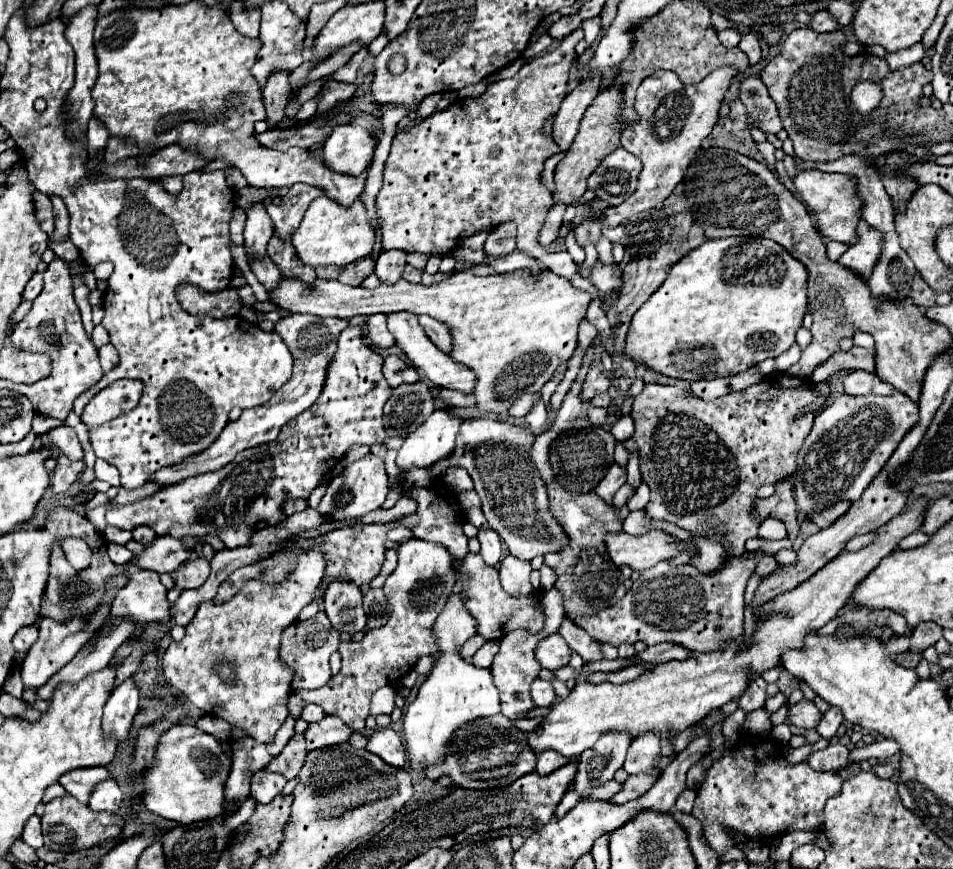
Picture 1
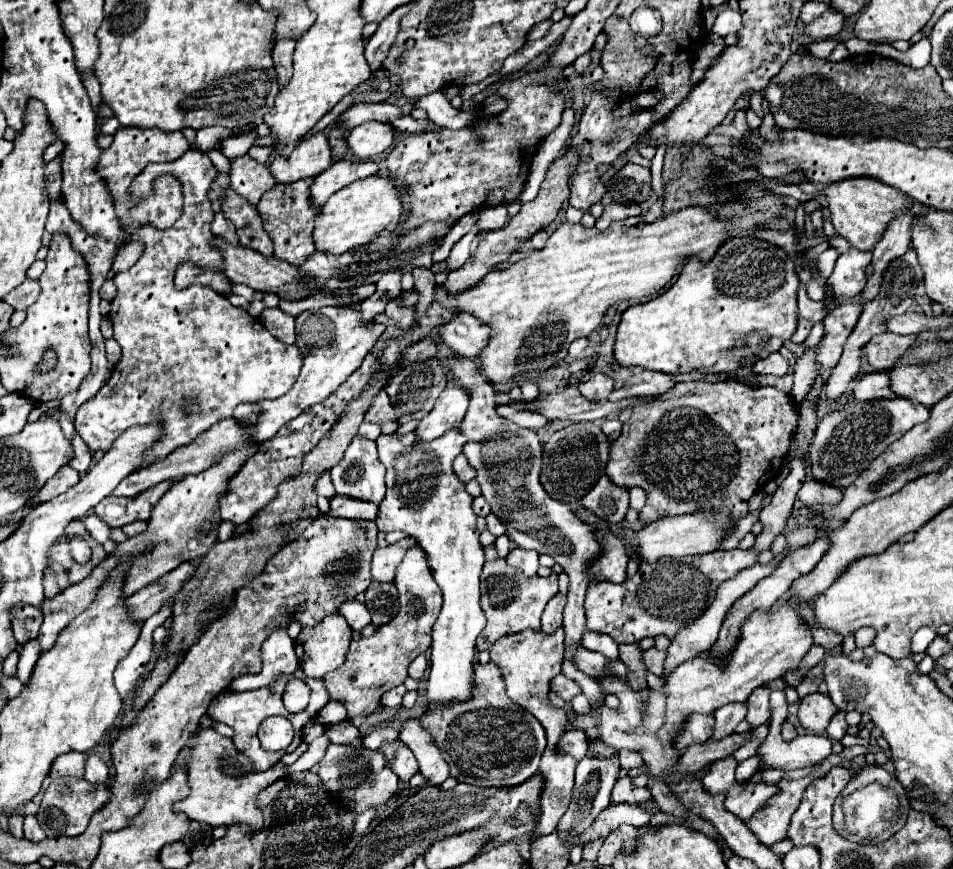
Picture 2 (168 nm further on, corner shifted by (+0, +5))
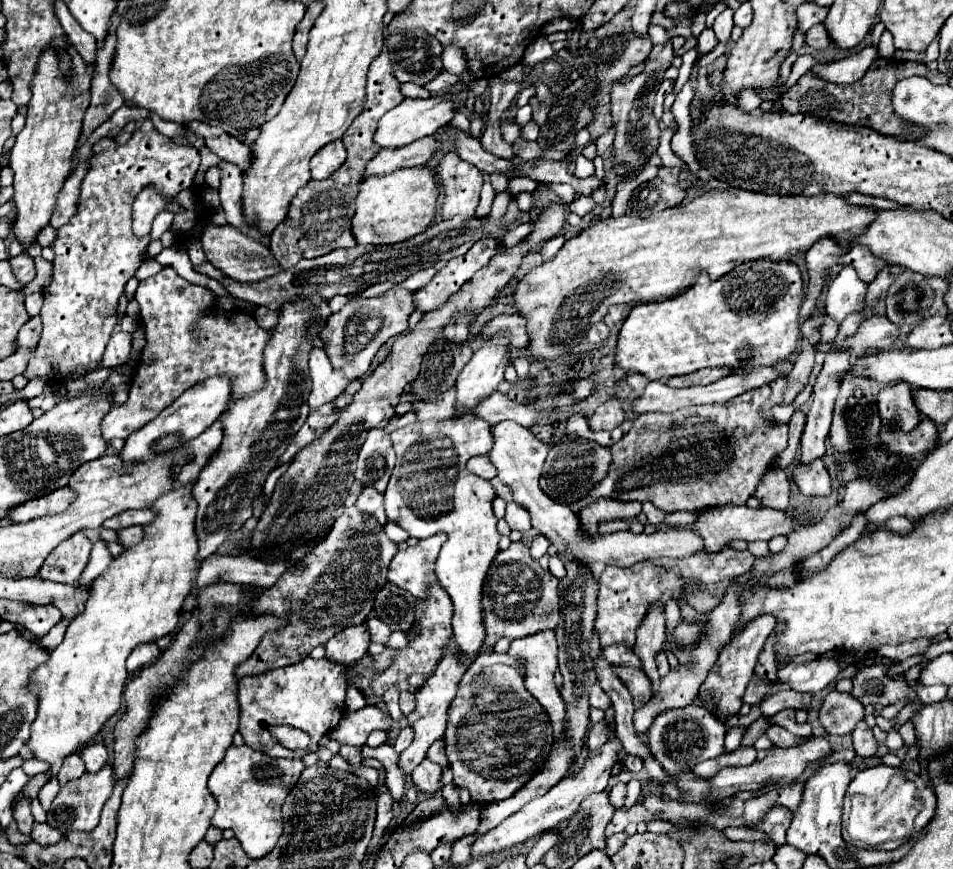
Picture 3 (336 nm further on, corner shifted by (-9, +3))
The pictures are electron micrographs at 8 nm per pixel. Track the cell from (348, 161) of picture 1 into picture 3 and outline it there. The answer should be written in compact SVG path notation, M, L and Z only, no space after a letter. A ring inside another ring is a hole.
M433 95L429 99L403 99L397 107L393 107L391 111L387 111L381 121L379 121L379 129L375 133L375 143L381 147L403 147L413 143L415 139L433 135L441 129L445 129L453 115L457 111L457 103L453 101L451 95Z

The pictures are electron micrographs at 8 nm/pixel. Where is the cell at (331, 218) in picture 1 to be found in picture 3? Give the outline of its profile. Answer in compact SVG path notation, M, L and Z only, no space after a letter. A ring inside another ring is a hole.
M431 167L397 169L389 177L369 177L361 183L357 195L357 213L353 217L353 235L359 245L393 245L423 233L437 213L437 177Z

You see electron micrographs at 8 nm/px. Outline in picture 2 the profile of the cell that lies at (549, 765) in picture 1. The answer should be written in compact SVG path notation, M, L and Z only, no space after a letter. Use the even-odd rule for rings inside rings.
M564 731L564 735L560 735L560 747L556 747L556 751L560 751L560 755L572 755L580 761L588 753L588 739L582 731Z

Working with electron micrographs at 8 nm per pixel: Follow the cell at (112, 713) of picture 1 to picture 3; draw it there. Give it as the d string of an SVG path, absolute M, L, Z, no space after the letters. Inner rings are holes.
M153 642L139 645L137 649L133 649L133 653L131 653L129 659L127 659L127 669L129 669L129 673L131 673L131 675L139 673L143 667L151 665L153 661L157 661L159 653L161 653L159 647Z

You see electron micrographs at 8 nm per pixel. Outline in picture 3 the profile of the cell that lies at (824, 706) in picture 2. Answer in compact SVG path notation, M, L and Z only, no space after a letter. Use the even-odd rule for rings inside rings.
M831 691L821 707L819 721L831 735L849 735L865 719L865 707L849 693Z

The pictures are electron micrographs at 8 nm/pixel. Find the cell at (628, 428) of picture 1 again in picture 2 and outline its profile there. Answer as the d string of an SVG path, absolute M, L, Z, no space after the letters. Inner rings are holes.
M618 419L604 421L604 425L602 425L602 431L606 433L606 437L608 437L610 441L614 441L614 439L620 435L620 431L622 431L622 423L620 423Z

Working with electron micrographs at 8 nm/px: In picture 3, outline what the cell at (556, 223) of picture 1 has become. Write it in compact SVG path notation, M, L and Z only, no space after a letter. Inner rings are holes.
M564 236L553 237L544 242L543 247L541 248L541 254L545 261L551 260L554 258L556 253L561 249L565 243Z

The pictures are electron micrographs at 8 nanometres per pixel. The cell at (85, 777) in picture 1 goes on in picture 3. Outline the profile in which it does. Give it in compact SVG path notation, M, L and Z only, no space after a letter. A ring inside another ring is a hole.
M73 753L73 755L69 755L69 757L63 761L63 767L61 767L57 779L59 779L61 785L65 785L67 781L81 777L83 773L85 773L85 765L83 765L83 761L81 761L81 757L79 757L77 753Z

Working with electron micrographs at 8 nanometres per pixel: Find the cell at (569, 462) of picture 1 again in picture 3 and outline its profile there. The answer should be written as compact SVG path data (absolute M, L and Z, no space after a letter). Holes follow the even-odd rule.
M577 439L577 441L557 443L557 445L553 445L553 449L551 449L551 453L549 453L549 457L547 457L545 465L543 465L539 485L557 503L573 505L575 501L587 497L587 493L607 475L609 463L611 463L609 449L601 447L595 441Z

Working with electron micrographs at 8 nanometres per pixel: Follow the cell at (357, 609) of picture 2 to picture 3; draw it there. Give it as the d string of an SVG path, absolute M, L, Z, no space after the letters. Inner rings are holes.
M369 619L369 621L367 621L367 627L371 629L371 641L381 643L381 645L387 645L389 635L393 633L393 631L389 631L389 625L385 625L385 623L379 621L379 619Z

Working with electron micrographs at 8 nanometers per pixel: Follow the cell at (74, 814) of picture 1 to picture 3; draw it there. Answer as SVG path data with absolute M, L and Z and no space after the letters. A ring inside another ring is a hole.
M109 763L103 765L101 771L97 771L97 773L83 773L79 779L73 779L61 787L59 795L55 797L55 801L47 813L47 823L51 827L57 827L57 831L61 831L61 833L95 829L99 823L101 809L103 809L105 801L111 797L113 787L115 787L115 779L113 779L113 769Z

